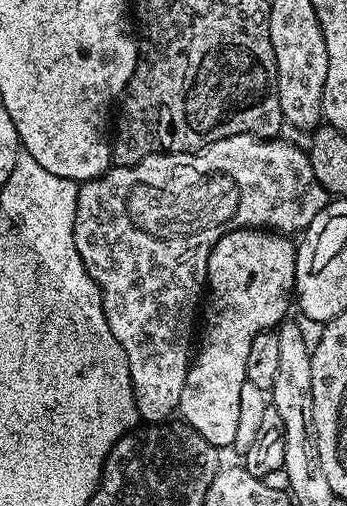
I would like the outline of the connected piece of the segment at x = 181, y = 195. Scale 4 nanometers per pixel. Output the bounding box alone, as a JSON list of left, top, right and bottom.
[74,134,330,424]

